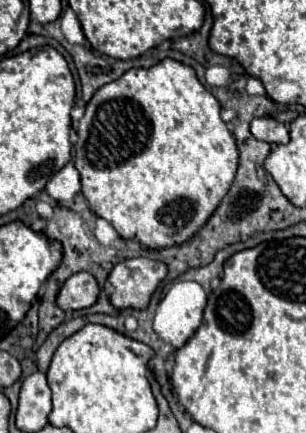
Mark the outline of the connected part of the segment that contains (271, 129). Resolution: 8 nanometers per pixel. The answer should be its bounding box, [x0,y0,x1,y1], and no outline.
[251,118,289,144]

